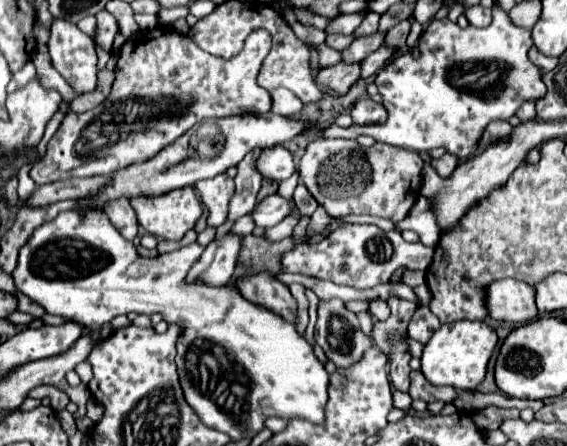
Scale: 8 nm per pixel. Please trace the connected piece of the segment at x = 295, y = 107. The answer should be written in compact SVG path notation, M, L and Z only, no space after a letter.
M278 88L272 94L272 110L276 114L286 114L286 116L296 116L302 108L302 102L292 94L292 92L286 92L284 88Z

